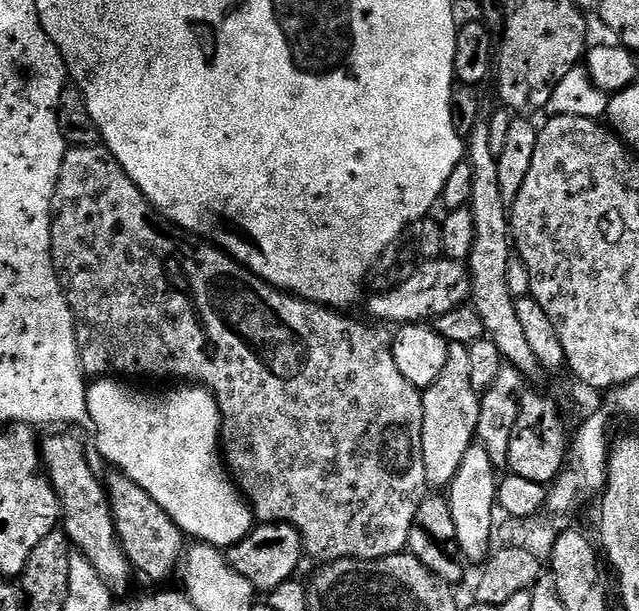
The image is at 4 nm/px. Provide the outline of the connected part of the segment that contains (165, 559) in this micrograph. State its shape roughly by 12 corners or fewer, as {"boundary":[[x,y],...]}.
{"boundary":[[107,479],[117,540],[157,585],[178,574],[187,536],[147,489]]}

